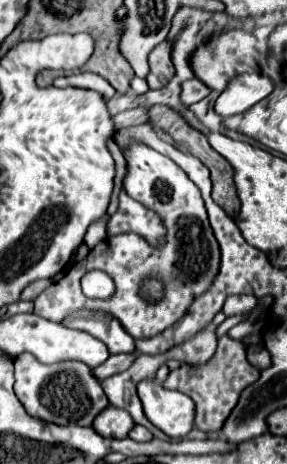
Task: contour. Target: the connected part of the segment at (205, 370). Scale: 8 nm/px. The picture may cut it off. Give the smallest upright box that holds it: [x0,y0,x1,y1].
[162,334,258,432]

